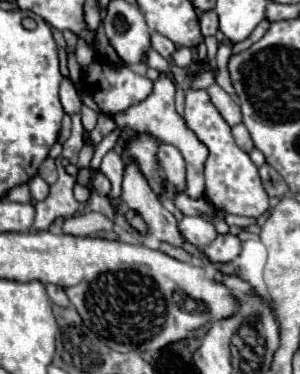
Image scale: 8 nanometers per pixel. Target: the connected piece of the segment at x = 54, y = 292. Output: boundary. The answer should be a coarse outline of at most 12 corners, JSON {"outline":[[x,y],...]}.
{"outline":[[47,283],[47,295],[55,305],[69,307],[63,287]]}

